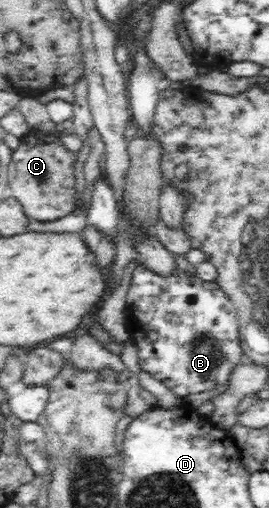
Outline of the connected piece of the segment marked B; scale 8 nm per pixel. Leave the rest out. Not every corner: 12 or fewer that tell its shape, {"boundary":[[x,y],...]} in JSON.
{"boundary":[[139,265],[125,321],[142,370],[179,398],[247,361],[214,282]]}

